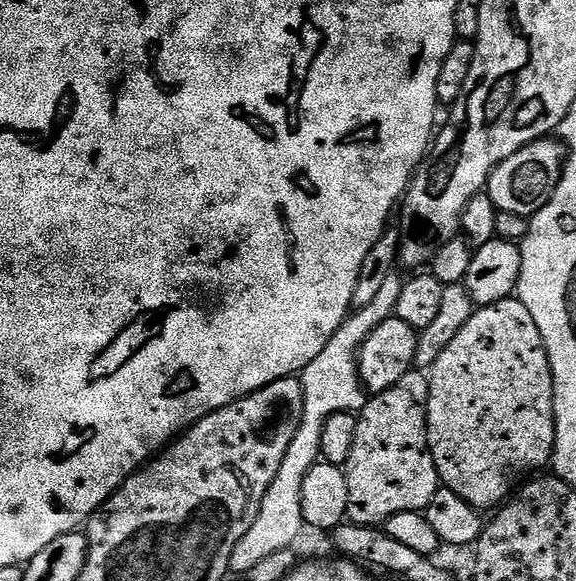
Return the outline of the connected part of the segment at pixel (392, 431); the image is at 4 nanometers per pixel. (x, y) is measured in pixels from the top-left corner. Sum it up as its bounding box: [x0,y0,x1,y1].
[346,370,440,527]

